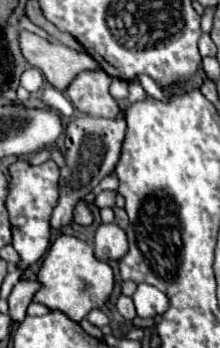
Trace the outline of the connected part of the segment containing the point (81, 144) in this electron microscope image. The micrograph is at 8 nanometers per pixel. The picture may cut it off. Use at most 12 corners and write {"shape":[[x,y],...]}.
{"shape":[[81,115],[65,127],[51,227],[111,175],[125,119]]}

